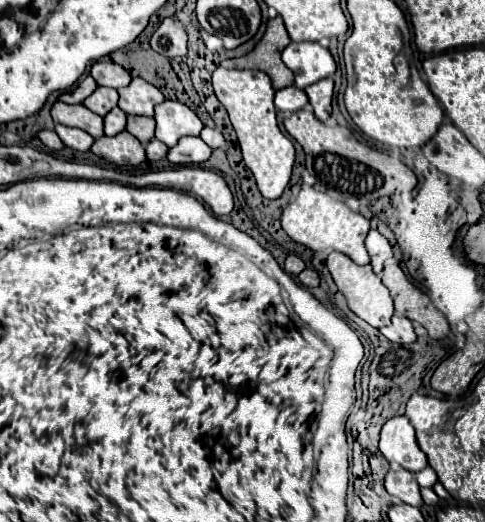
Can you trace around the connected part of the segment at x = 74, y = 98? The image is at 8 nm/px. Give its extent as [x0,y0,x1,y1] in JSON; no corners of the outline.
[59,75,97,103]

